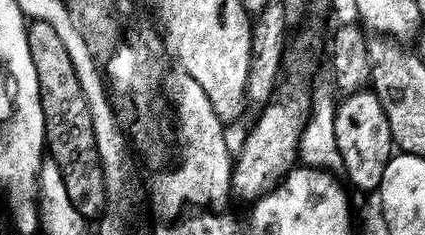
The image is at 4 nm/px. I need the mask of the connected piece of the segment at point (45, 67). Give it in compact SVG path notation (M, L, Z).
M33 20L28 25L30 59L34 59L34 71L38 75L38 87L44 116L46 153L56 162L66 187L70 203L83 217L99 218L104 206L103 169L100 166L98 147L95 146L93 124L78 76L54 28L44 21Z

